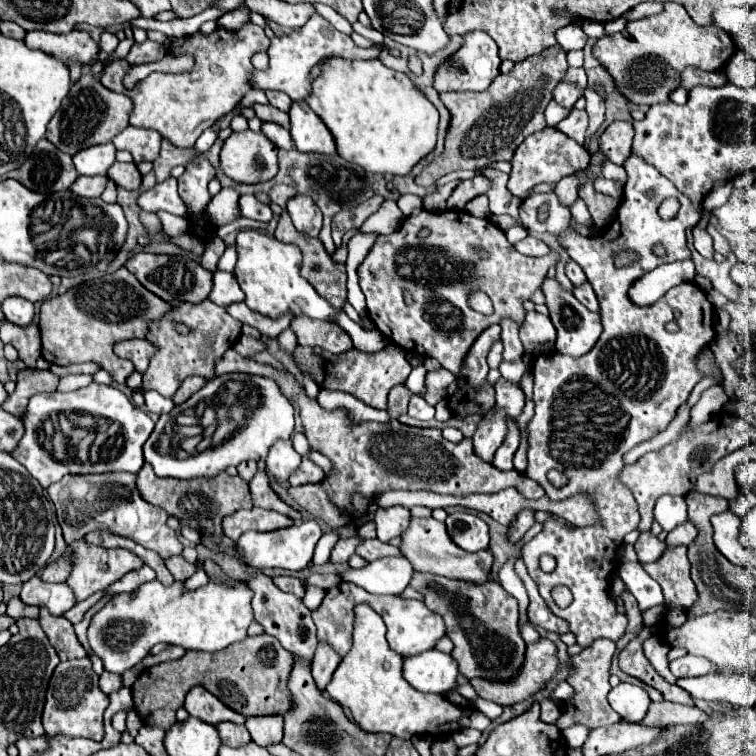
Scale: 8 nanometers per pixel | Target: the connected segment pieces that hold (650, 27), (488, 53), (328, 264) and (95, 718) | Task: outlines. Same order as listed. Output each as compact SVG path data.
M666 2L664 10L656 16L648 16L642 20L634 20L628 22L626 28L622 32L616 32L612 36L604 36L598 38L598 42L592 48L594 58L610 72L610 76L616 82L618 92L632 104L636 106L652 106L652 104L660 104L660 102L668 102L670 94L680 88L680 74L684 68L694 66L700 70L720 70L730 56L736 52L736 44L732 40L732 36L728 32L724 32L722 28L716 26L698 26L688 12L682 8L682 4L676 2Z
M470 32L464 36L464 46L438 68L434 78L434 88L438 92L448 92L448 90L482 92L498 76L500 62L502 60L498 56L498 46L490 40L490 36L486 36L484 32Z
M282 212L274 238L280 240L280 242L290 242L290 244L294 244L294 246L300 248L300 252L302 252L302 256L304 256L302 276L304 276L304 278L314 286L314 290L316 290L320 296L324 296L334 308L342 310L342 306L346 304L346 264L334 262L332 254L328 254L328 252L324 250L324 244L322 244L318 238L302 236L302 234L294 228L294 224L292 224L288 212Z
M90 658L60 662L48 682L46 704L42 712L42 724L48 736L64 734L76 738L102 740L104 736L104 710L110 704L108 696L98 686L98 674L92 670Z

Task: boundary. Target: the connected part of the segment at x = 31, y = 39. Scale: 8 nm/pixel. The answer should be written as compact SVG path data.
M32 30L24 38L28 48L42 50L58 60L64 60L66 64L70 60L80 62L82 66L88 66L92 60L100 60L100 48L90 38L88 32L72 30L68 34L52 34L44 30Z

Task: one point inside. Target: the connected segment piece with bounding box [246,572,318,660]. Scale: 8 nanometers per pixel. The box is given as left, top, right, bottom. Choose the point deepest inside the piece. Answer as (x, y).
(285, 617)

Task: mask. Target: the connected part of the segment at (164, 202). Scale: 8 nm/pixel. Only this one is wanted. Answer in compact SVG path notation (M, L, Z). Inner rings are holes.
M168 178L166 182L156 184L152 190L142 192L138 198L138 206L146 212L166 210L170 214L190 218L190 208L186 208L186 204L182 204L182 198L178 196L176 178Z

